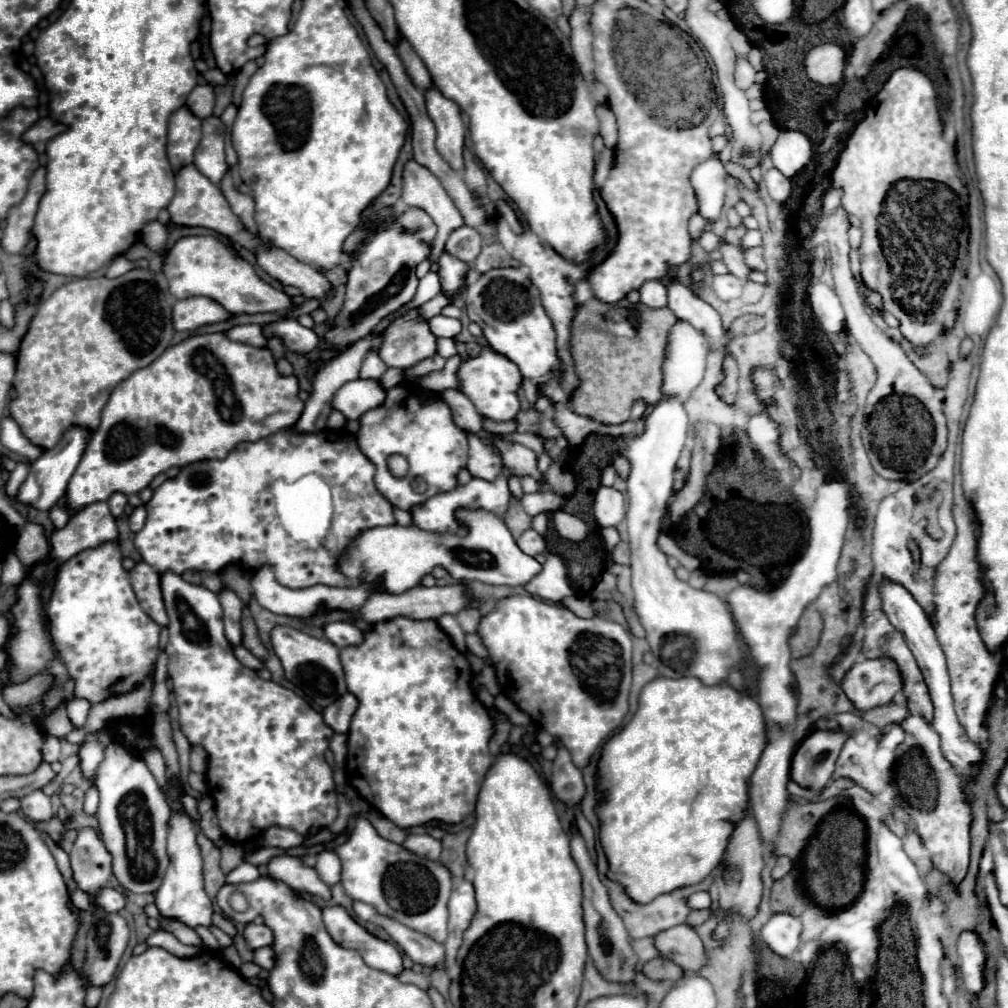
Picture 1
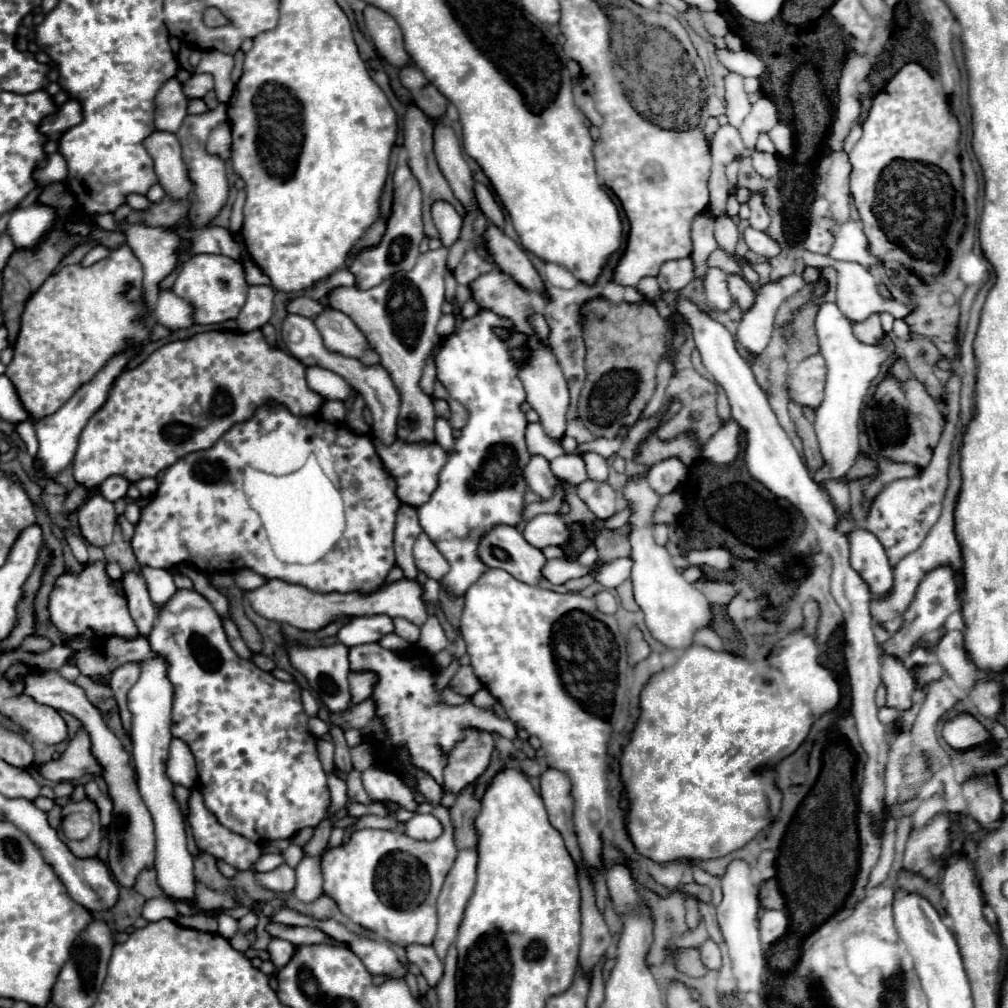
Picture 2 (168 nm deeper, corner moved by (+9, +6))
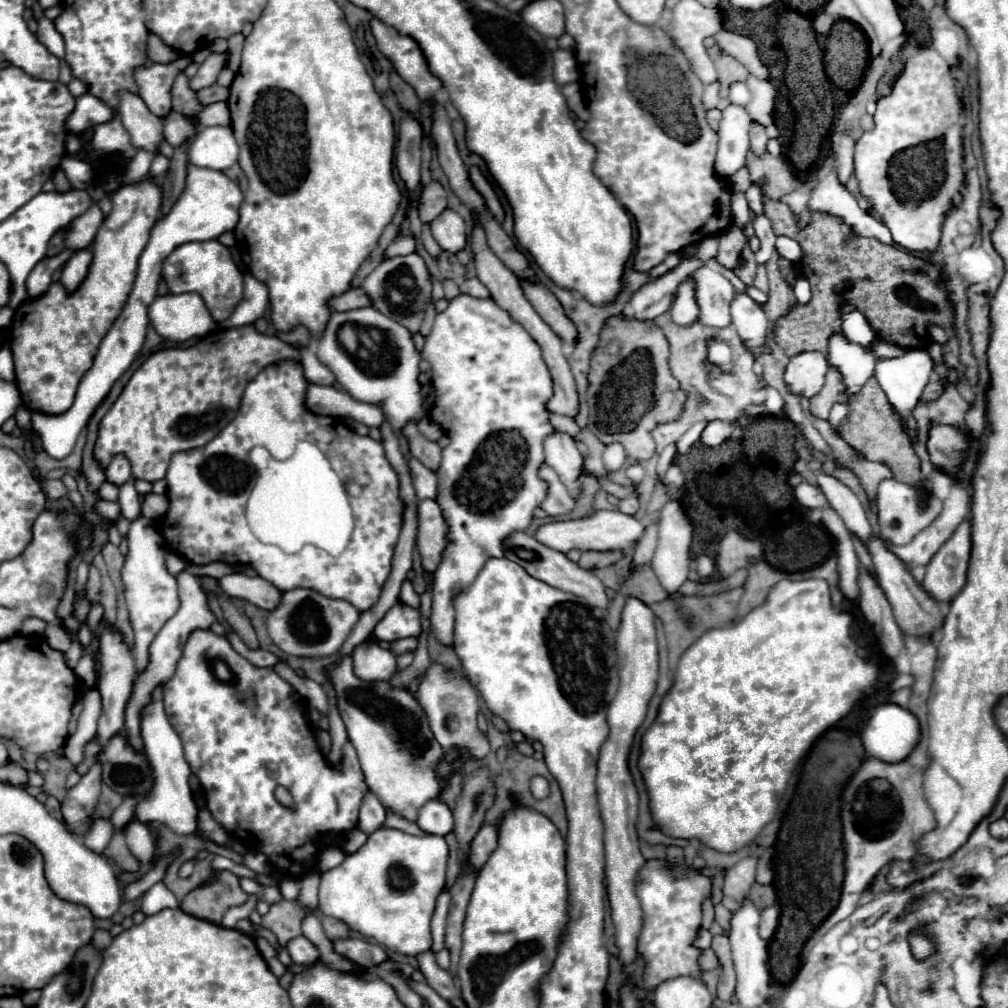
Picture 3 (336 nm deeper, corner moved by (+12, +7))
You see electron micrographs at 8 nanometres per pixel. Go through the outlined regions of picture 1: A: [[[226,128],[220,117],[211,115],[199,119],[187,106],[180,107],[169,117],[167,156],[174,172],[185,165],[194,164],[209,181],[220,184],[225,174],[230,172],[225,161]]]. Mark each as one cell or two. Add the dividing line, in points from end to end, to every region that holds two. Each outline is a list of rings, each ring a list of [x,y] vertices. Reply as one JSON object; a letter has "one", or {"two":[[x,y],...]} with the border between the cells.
{"A":{"two":[[202,119],[200,139],[194,149],[193,163]]}}

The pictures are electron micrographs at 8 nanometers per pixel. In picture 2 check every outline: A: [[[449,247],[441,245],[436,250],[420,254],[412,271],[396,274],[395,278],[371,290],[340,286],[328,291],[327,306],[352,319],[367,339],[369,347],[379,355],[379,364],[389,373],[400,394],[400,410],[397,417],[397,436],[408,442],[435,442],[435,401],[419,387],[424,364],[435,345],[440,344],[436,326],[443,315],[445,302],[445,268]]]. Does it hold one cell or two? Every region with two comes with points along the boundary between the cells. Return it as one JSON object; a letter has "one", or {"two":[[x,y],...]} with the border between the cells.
{"A":"one"}

